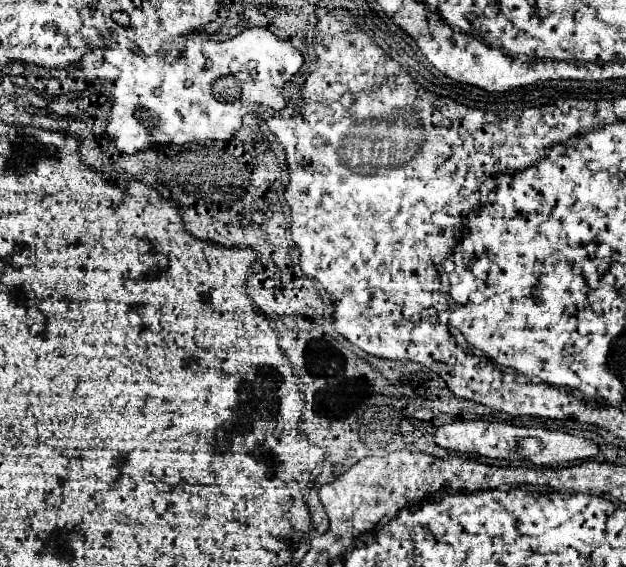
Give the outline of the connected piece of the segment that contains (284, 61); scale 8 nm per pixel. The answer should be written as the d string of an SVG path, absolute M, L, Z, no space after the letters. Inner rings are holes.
M247 28L223 42L213 42L201 38L199 34L189 37L185 42L179 42L169 50L159 50L153 56L139 56L129 48L121 48L115 40L110 40L104 46L84 54L73 70L75 78L93 83L98 83L99 79L102 82L111 80L113 98L107 116L107 134L123 154L135 154L139 150L151 150L167 144L183 146L187 142L203 140L227 142L235 130L239 130L243 116L253 112L259 104L273 110L285 108L285 100L281 96L283 84L291 80L291 76L303 64L301 52L289 42L277 40L267 28ZM177 48L185 50L177 56Z

